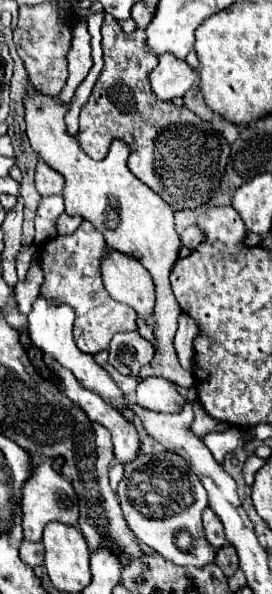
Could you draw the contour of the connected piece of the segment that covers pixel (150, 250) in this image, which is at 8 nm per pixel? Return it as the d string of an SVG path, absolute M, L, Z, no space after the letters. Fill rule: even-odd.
M26 91L24 93L24 109L26 109L26 135L32 145L32 149L40 155L44 163L48 163L54 171L62 173L66 179L64 187L64 205L66 215L70 217L84 217L94 223L94 227L104 235L108 247L130 253L134 259L138 259L148 273L152 275L152 281L156 285L156 309L154 309L154 321L156 321L156 341L158 351L150 365L146 365L140 373L144 379L146 375L156 375L162 379L175 383L183 388L194 385L194 379L189 371L182 368L176 353L174 353L174 329L178 327L178 313L180 307L176 303L176 297L170 289L168 275L178 259L178 233L174 231L174 217L170 205L166 205L154 191L150 191L140 179L132 175L132 171L126 167L126 159L130 155L130 149L124 141L114 139L110 143L110 149L102 161L94 161L88 157L76 135L68 135L66 131L66 113L68 103L62 103L56 95L46 95L40 91Z

